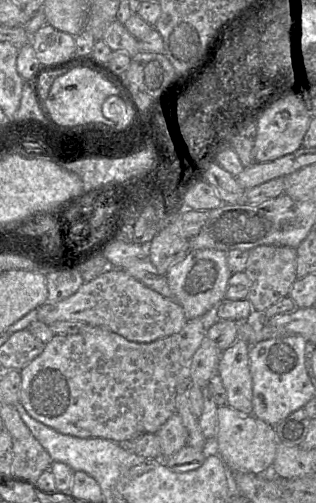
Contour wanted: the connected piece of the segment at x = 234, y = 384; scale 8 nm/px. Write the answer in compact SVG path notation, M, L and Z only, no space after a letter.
M236 340L222 352L218 364L218 374L227 392L227 406L242 415L253 413L250 347L251 345L244 340Z

